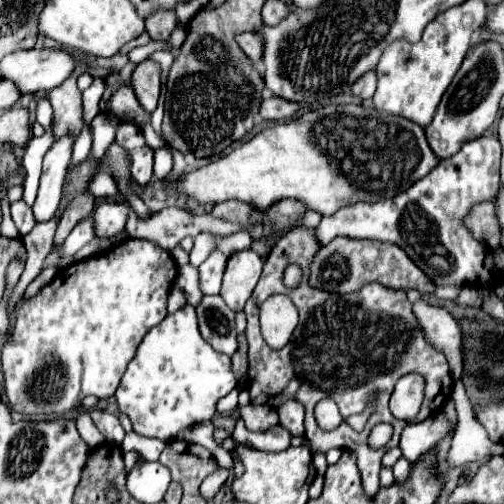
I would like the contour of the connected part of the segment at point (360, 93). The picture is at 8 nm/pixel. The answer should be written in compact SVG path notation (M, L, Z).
M374 69L364 73L364 77L360 77L352 83L352 93L360 99L370 99L374 95L374 91L376 91L376 71Z

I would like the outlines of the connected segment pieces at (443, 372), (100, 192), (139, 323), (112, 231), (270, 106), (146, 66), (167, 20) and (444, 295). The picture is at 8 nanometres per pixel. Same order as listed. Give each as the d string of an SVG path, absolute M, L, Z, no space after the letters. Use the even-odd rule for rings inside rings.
M296 227L292 231L288 231L280 241L278 245L272 249L270 257L266 259L264 263L264 273L252 293L252 297L248 299L246 307L244 307L244 313L248 317L248 327L246 327L246 339L248 339L248 377L250 377L250 385L248 385L248 391L250 391L250 401L254 405L270 405L270 407L280 407L284 401L288 399L298 399L302 405L306 405L306 439L310 441L310 449L312 453L326 453L328 449L344 449L344 451L352 451L358 459L358 469L360 469L360 475L362 475L362 485L364 485L364 491L366 495L374 497L374 493L378 491L380 487L380 479L378 479L378 471L380 471L380 459L382 455L386 453L388 445L394 447L398 445L400 441L400 433L402 429L408 425L408 423L420 423L424 419L428 419L434 411L438 411L450 397L452 393L452 387L454 387L454 379L450 375L450 365L448 365L448 359L442 351L438 351L434 345L430 345L424 337L424 331L412 311L412 303L408 301L406 297L406 291L402 289L390 289L390 287L384 287L380 283L366 283L360 291L356 293L344 293L344 295L336 295L336 293L328 293L328 291L320 291L320 289L314 289L308 279L304 277L300 287L294 289L294 291L288 291L284 285L282 285L282 273L284 269L290 265L290 263L298 263L302 267L302 271L306 273L306 269L310 267L310 261L316 257L316 253L322 249L318 237L314 235L314 229L310 227ZM274 293L284 293L292 299L292 303L296 305L298 313L300 313L300 323L292 335L292 339L288 341L288 345L280 351L274 351L266 345L266 341L262 339L260 335L260 325L258 325L258 309L260 309L260 303L264 299L268 299L270 295ZM406 373L420 373L424 375L426 379L426 395L424 395L424 405L422 405L422 411L412 419L412 421L402 421L402 419L396 419L390 409L388 409L388 399L390 399L390 393L396 385L396 381L406 375ZM372 395L376 395L374 399L374 411L372 415L368 417L368 423L362 431L354 431L348 423L346 423L346 417L354 415L354 413L360 413L364 411L370 401L372 401ZM442 395L444 399L436 403L436 397ZM324 397L330 397L336 401L336 405L340 407L340 415L344 417L344 421L340 423L338 429L334 431L322 431L316 421L314 421L314 405L324 399ZM378 423L390 423L394 427L394 433L392 433L392 439L388 445L380 447L380 449L372 449L368 445L368 435L370 431L374 429L374 425Z
M98 173L92 183L90 183L90 191L96 197L114 197L114 199L122 199L122 195L118 195L116 183L108 173Z
M126 239L118 245L114 245L112 249L108 251L102 251L98 255L92 255L88 259L82 259L82 261L76 261L64 269L60 269L56 273L56 277L40 289L40 293L30 299L28 303L22 303L22 307L16 311L16 323L14 323L14 329L12 329L12 335L8 339L8 343L4 345L4 351L2 351L2 369L4 369L4 383L6 383L6 395L8 395L8 401L10 401L10 407L18 413L24 413L24 415L62 415L66 411L74 411L80 407L80 401L86 397L86 395L96 395L96 397L110 397L116 393L118 385L120 385L120 379L128 367L128 363L134 359L136 351L138 351L138 345L142 343L144 335L158 323L164 321L164 317L168 315L166 313L166 297L170 293L170 287L174 283L174 277L176 277L176 261L172 261L170 253L166 249L162 249L160 245L148 241L148 239Z
M128 199L98 205L98 209L94 213L94 219L96 219L96 237L106 239L106 237L114 237L114 235L122 233L124 227L126 227L128 215L130 215L130 203L128 203Z
M276 95L264 99L260 107L260 115L268 121L286 121L286 119L292 119L296 113L298 113L298 103L286 101Z
M150 59L138 63L136 69L132 71L130 85L142 109L152 113L156 109L158 95L160 95L160 65Z
M158 9L146 17L146 31L154 41L164 41L176 25L174 9Z
M452 285L452 287L436 287L434 293L436 293L436 297L442 299L442 301L452 301L452 299L458 297L460 289L462 289L462 285L460 285L460 287L456 287L456 285Z

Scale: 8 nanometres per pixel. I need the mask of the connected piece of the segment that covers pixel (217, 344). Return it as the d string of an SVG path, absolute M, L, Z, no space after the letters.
M220 295L202 297L196 305L198 327L206 343L210 343L216 351L232 355L238 349L236 329L234 329L234 311L226 307Z

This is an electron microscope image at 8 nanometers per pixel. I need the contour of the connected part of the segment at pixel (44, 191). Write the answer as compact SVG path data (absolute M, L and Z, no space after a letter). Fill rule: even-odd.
M62 137L56 141L50 151L44 157L42 165L42 175L40 175L40 187L38 187L38 197L32 205L34 219L38 223L50 221L60 205L60 193L62 193L62 183L64 183L64 173L70 161L74 139L72 137Z

